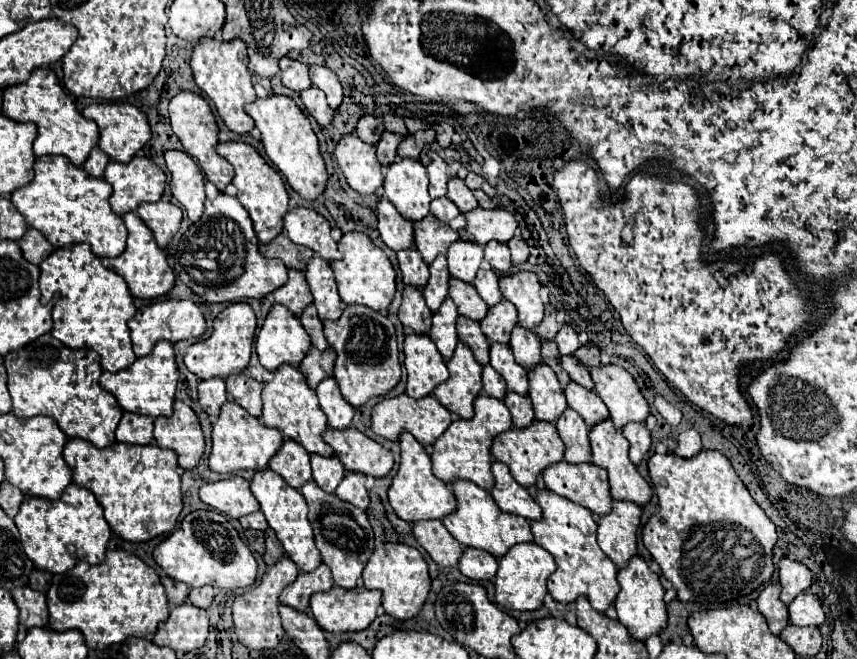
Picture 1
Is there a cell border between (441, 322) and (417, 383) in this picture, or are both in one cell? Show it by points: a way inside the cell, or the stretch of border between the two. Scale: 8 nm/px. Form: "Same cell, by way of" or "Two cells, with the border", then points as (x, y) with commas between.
Two cells, with the border (429, 335), (430, 338), (433, 340), (433, 343), (438, 347), (440, 354), (442, 354), (443, 356), (443, 359), (446, 359), (447, 361)

